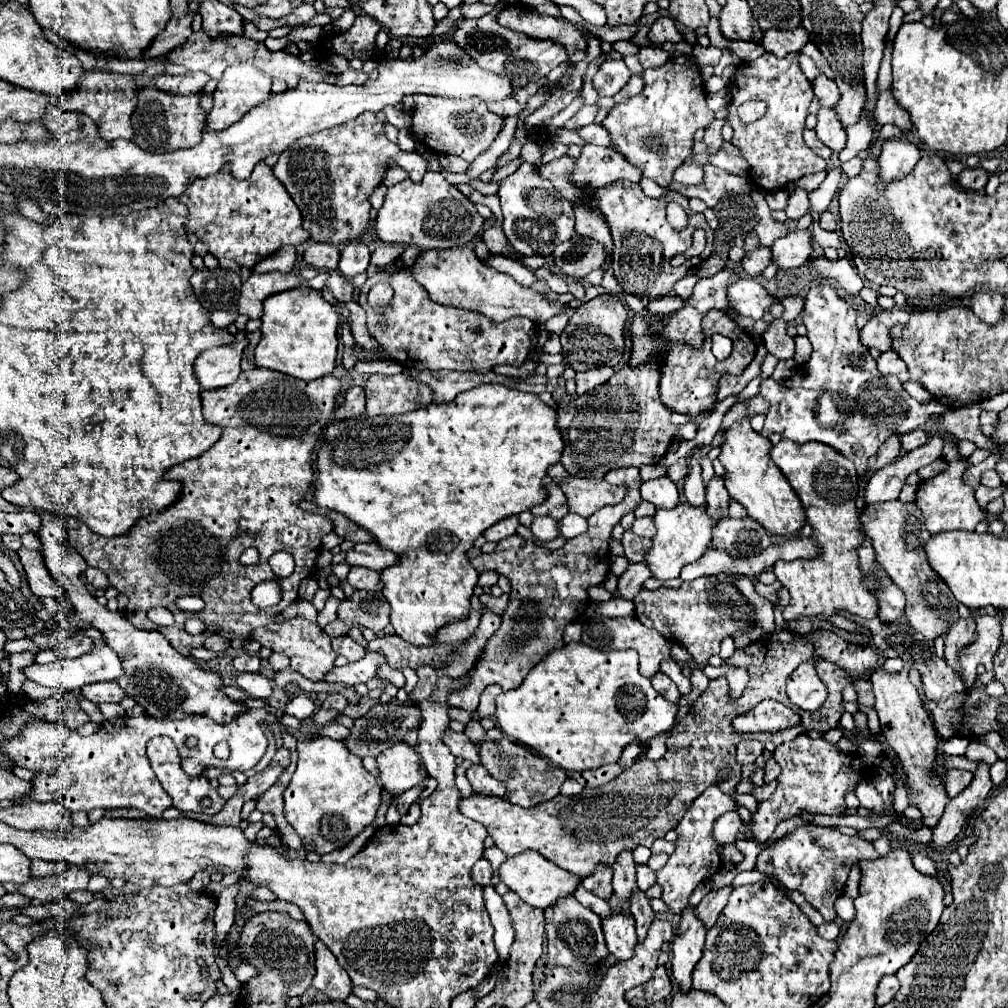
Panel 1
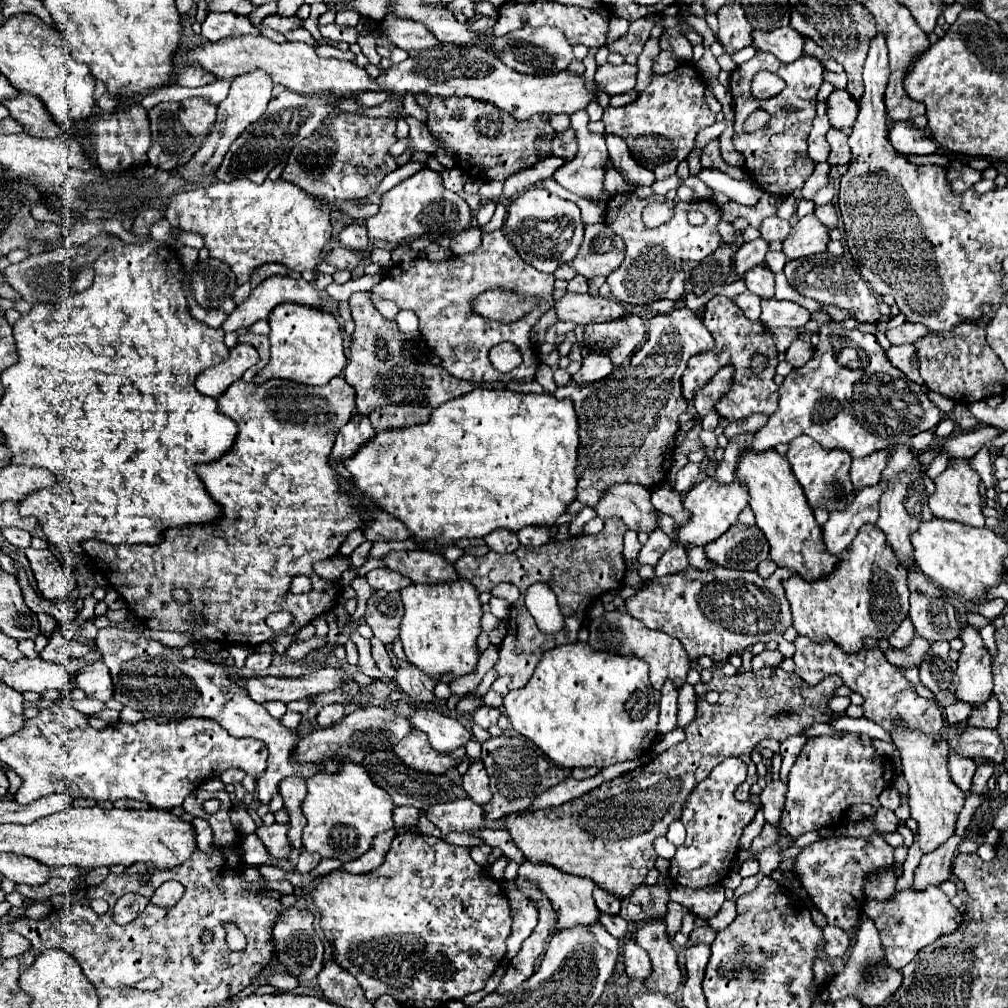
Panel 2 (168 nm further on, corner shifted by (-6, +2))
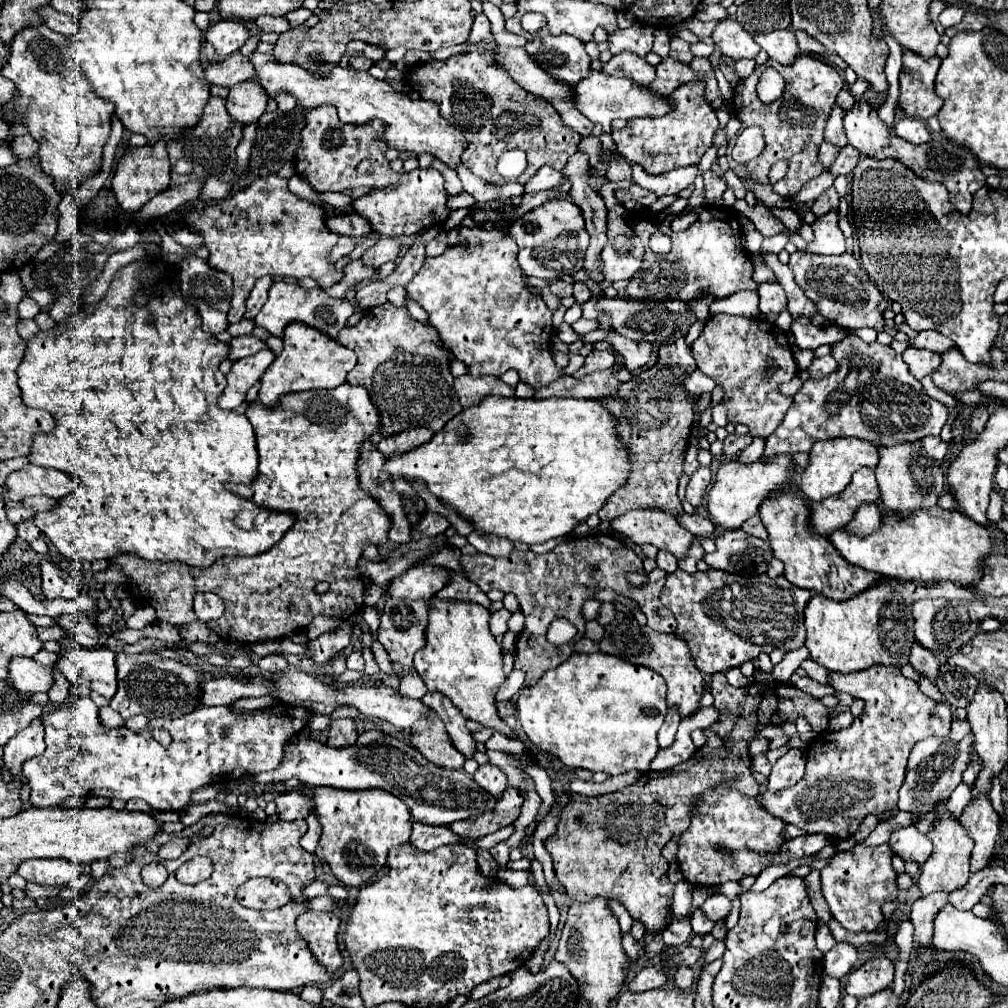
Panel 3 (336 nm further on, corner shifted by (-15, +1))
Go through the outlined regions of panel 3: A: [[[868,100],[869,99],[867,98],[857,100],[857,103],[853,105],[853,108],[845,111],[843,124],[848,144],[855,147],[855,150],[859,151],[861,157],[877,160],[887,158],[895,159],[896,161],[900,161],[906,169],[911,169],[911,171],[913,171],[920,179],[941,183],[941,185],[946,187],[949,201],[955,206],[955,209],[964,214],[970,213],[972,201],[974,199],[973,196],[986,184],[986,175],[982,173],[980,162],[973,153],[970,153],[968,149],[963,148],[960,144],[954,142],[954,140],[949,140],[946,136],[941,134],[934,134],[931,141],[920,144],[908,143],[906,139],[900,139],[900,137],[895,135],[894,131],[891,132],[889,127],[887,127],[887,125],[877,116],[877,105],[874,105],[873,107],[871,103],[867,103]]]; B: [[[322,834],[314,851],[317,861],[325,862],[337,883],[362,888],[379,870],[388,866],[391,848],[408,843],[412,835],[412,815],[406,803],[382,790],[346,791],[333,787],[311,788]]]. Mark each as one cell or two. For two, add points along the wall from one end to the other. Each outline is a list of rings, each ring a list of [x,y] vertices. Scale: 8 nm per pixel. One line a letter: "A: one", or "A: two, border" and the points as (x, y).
A: one
B: one

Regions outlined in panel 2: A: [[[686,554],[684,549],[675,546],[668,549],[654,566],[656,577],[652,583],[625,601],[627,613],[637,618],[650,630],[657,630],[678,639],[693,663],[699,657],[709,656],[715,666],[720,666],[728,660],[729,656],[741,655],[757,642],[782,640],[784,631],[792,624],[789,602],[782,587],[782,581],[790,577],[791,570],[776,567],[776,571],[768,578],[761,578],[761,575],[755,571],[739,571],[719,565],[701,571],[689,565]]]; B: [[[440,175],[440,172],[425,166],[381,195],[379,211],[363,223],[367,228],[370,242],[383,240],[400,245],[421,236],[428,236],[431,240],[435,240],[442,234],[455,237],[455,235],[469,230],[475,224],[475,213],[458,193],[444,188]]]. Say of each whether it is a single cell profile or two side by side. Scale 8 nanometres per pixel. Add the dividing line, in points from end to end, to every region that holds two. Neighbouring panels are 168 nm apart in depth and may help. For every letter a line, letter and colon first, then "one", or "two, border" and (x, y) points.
A: two, border (688, 564), (679, 571), (656, 577)
B: one

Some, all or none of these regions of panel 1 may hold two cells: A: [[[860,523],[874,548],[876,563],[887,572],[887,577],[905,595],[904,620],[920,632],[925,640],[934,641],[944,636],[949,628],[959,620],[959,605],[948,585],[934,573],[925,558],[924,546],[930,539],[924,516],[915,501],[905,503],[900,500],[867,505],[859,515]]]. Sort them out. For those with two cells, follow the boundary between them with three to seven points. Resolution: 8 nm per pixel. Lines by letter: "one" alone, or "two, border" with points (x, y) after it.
A: one

